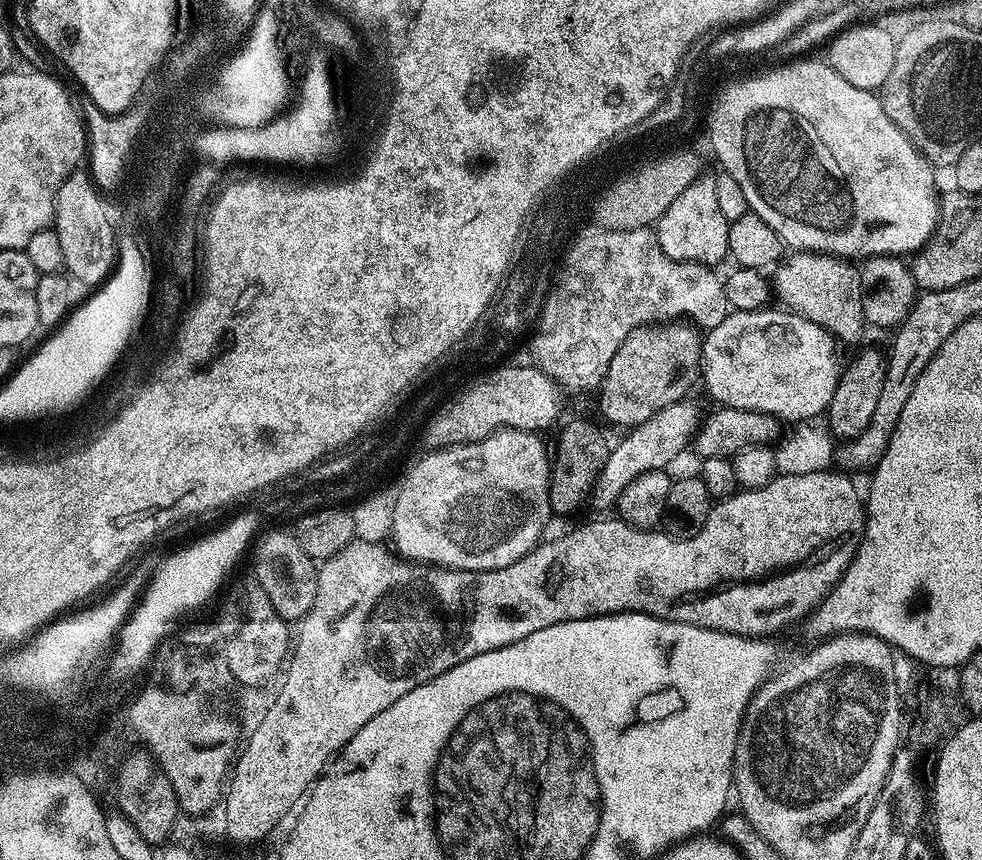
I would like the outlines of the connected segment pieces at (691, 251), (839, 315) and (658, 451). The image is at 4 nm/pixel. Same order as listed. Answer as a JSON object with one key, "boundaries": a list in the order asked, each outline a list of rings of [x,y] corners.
{"boundaries":[[[[697,175],[670,202],[670,206],[663,212],[654,224],[654,231],[662,250],[675,260],[685,260],[691,264],[717,266],[728,256],[728,226],[729,220],[722,218],[722,210],[718,210],[718,193],[714,191],[715,175]]],[[[793,251],[787,258],[781,259],[775,265],[776,277],[770,280],[770,284],[776,287],[776,296],[781,300],[783,307],[790,312],[796,312],[802,318],[806,318],[832,333],[839,341],[845,340],[848,344],[856,344],[860,335],[866,329],[866,289],[860,281],[860,268],[851,259],[843,256],[829,255],[827,252],[801,252]]],[[[685,398],[666,406],[666,410],[658,410],[646,422],[635,425],[632,432],[620,445],[613,447],[608,453],[606,466],[600,471],[600,477],[596,480],[594,489],[594,504],[600,508],[608,508],[619,501],[622,490],[647,472],[659,472],[667,469],[668,463],[683,450],[684,447],[693,443],[694,437],[698,431],[698,425],[701,423],[702,415],[691,404],[691,399]]]]}

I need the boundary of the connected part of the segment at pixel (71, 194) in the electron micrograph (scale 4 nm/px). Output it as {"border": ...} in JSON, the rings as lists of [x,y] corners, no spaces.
{"border":[[[77,170],[62,182],[56,195],[54,230],[62,242],[62,258],[67,275],[73,281],[99,286],[112,275],[117,258],[112,254],[112,238],[97,200],[97,189],[87,171]]]}

